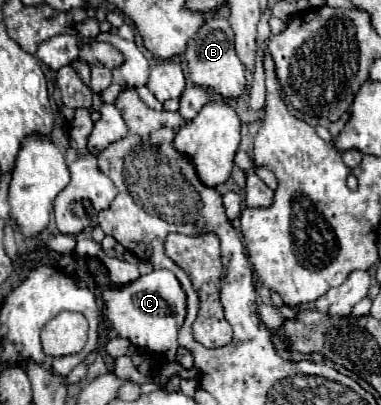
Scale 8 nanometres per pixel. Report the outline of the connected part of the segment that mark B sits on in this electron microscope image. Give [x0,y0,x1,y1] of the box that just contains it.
[185,17,247,97]

